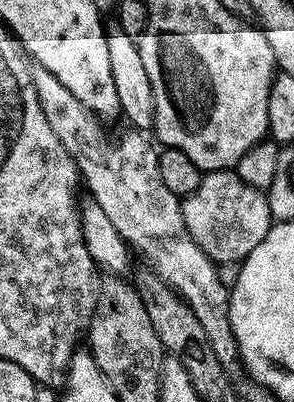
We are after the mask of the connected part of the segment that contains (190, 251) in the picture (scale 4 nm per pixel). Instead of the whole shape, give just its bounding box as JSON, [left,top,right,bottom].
[30,65,239,373]

